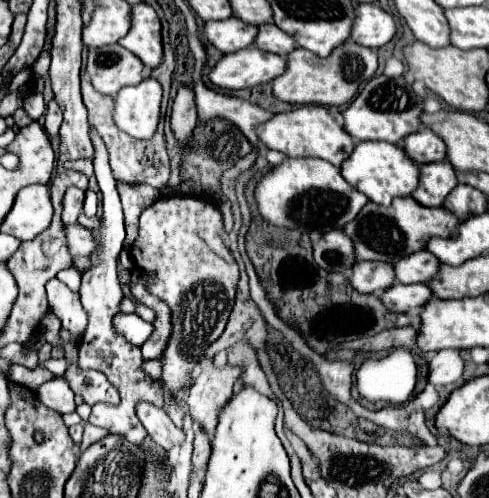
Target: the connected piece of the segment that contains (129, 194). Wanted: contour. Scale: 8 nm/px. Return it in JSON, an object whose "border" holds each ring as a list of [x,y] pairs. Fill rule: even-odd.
{"border":[[[118,180],[118,194],[124,208],[124,222],[126,222],[126,240],[124,246],[130,248],[138,236],[138,218],[145,208],[148,208],[160,192],[148,184],[128,184]]]}

